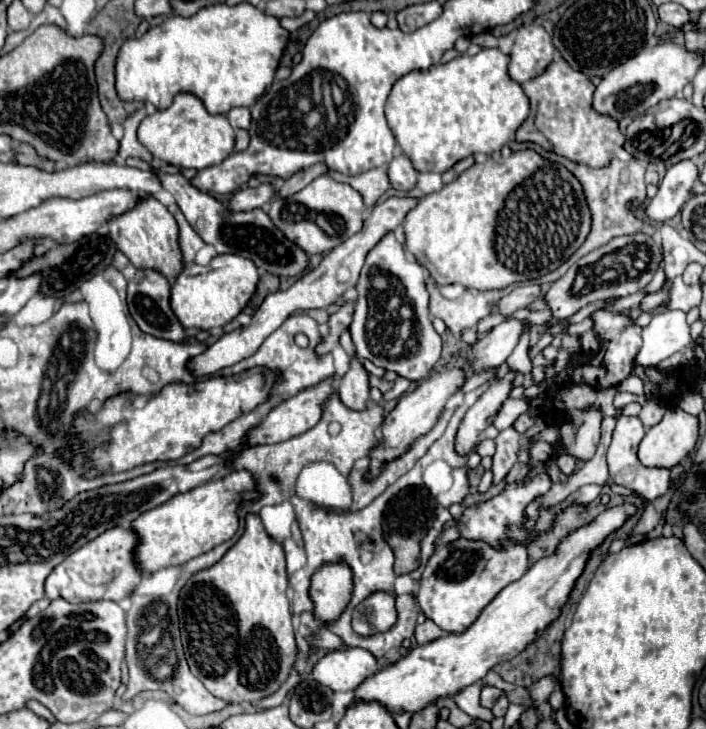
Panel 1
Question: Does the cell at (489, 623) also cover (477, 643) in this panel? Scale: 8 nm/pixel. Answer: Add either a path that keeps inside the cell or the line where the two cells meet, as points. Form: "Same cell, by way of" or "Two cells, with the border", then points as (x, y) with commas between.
Same cell, by way of (480, 640)

